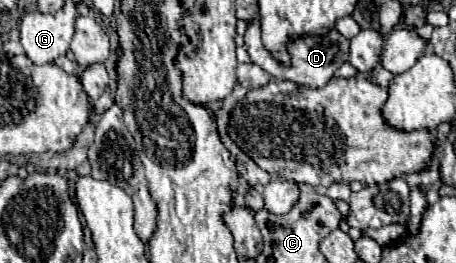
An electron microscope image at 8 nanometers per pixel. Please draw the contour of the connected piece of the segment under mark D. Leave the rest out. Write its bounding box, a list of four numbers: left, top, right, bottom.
[244,20,350,88]

